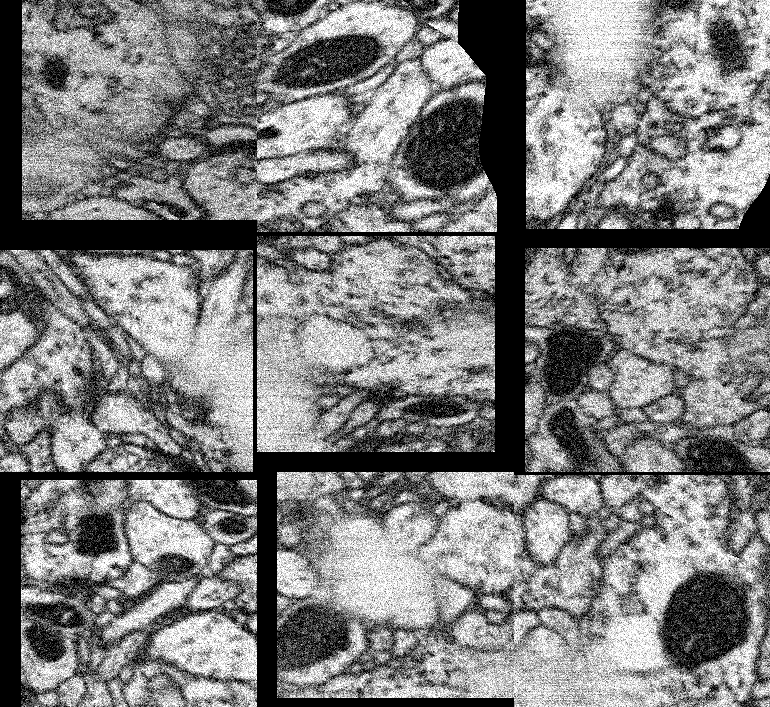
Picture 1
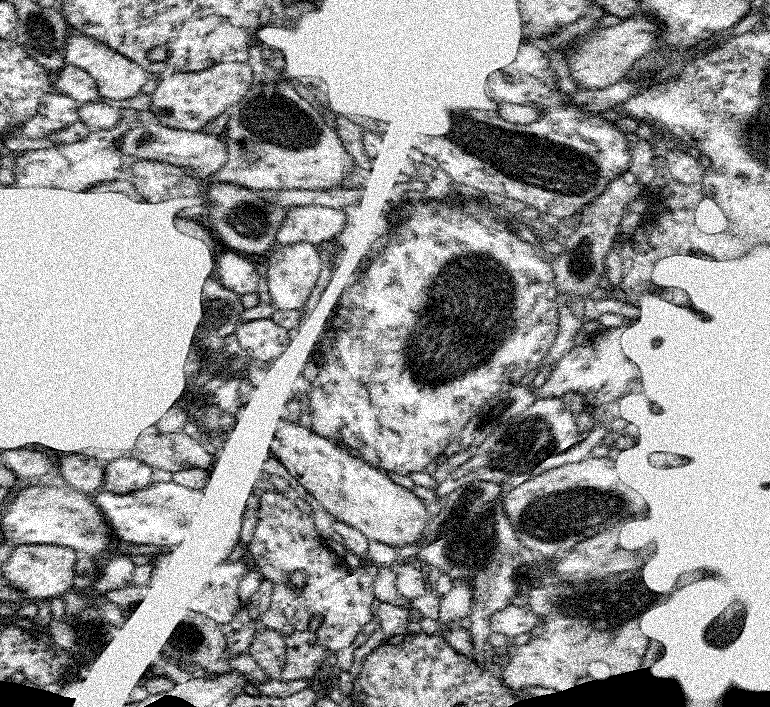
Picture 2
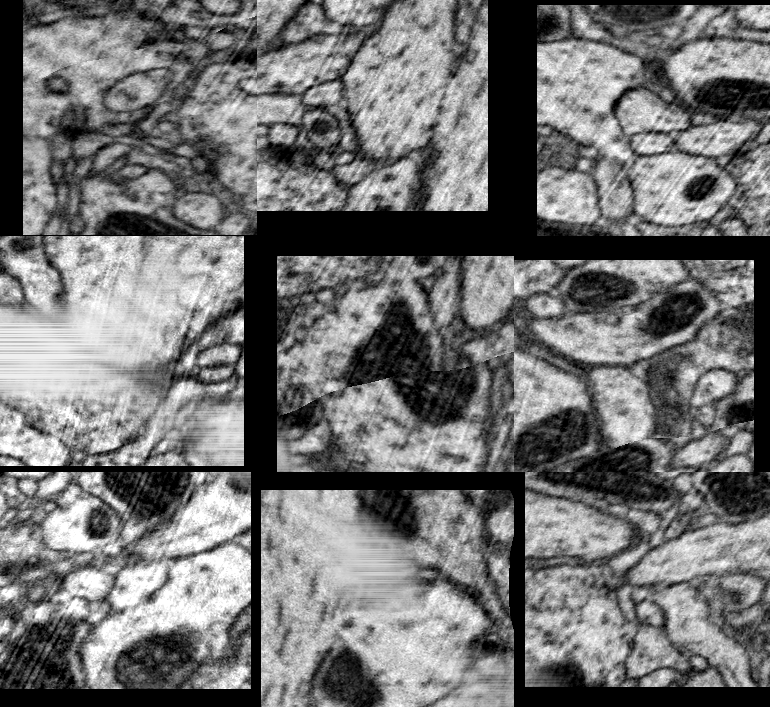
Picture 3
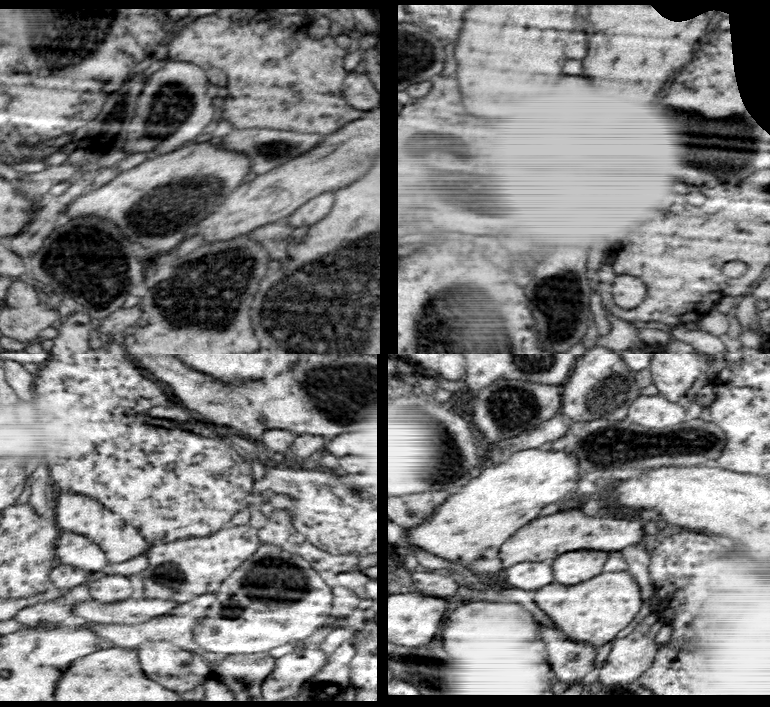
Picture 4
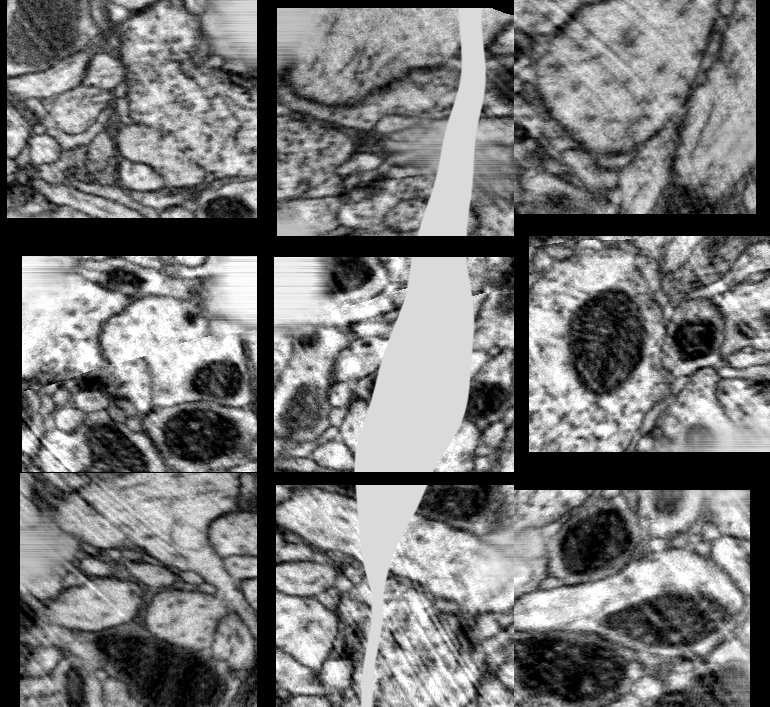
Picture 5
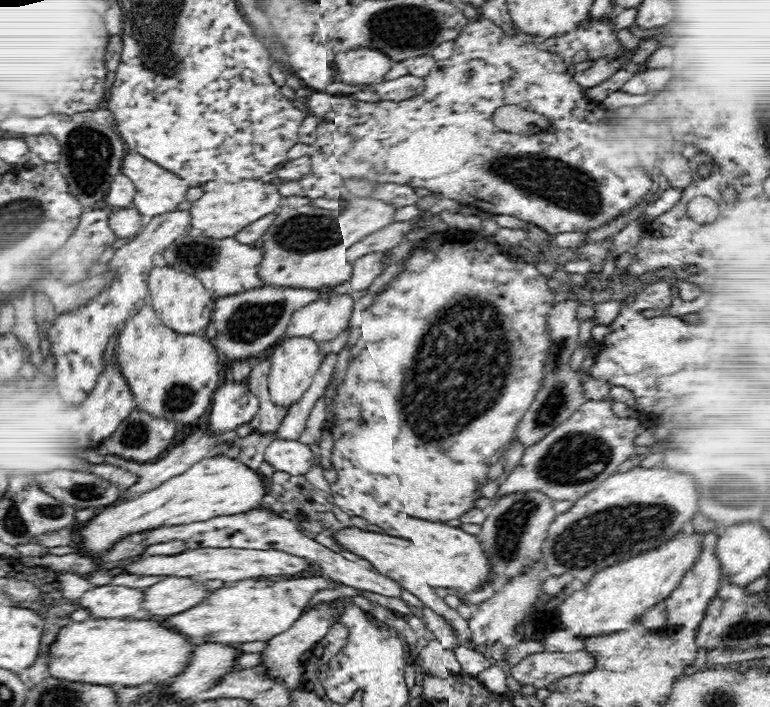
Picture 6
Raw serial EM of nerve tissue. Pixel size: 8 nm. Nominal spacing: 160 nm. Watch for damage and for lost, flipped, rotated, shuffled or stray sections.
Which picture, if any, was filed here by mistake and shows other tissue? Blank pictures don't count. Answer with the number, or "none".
none

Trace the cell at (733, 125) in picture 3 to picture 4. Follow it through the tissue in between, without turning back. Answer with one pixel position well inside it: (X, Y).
(571, 568)

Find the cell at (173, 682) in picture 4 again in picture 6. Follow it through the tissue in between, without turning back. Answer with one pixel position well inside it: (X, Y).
(177, 298)

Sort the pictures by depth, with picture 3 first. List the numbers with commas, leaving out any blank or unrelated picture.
3, 5, 4, 2, 6, 1

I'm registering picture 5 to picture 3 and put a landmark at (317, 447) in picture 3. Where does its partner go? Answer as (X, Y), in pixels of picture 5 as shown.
(499, 444)

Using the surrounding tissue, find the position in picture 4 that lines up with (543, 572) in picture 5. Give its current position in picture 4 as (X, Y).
(52, 182)

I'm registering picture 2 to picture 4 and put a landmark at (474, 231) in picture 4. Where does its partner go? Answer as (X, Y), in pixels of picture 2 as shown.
(493, 187)

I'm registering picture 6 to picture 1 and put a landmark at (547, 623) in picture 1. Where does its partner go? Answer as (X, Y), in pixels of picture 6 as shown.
(299, 437)

